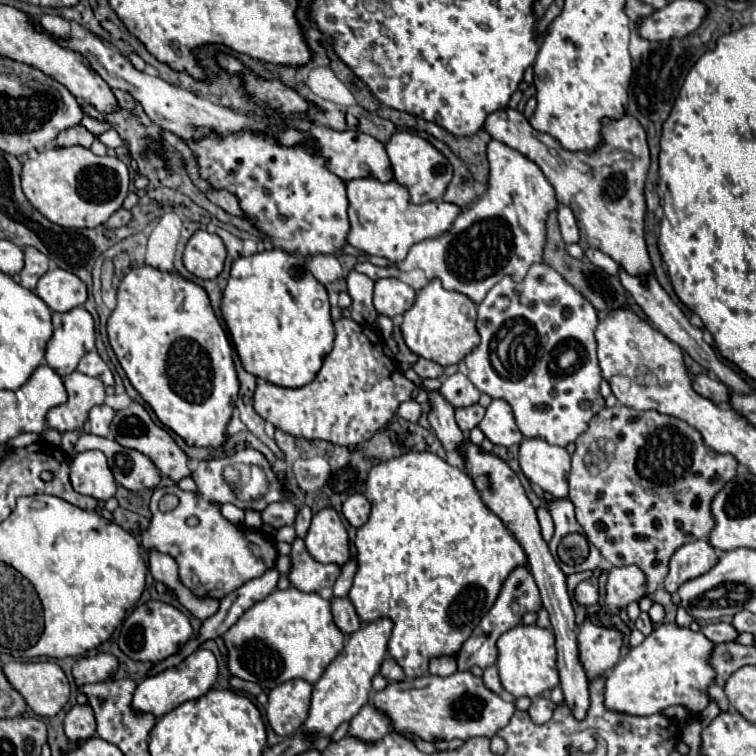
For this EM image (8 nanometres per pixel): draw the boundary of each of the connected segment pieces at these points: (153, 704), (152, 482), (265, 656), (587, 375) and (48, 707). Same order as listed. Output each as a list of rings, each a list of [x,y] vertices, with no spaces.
[[[198,649],[192,655],[188,655],[180,665],[166,669],[154,677],[146,677],[136,693],[134,693],[134,709],[138,711],[148,711],[154,713],[156,717],[162,717],[164,713],[172,711],[176,705],[182,705],[184,701],[192,701],[202,697],[204,693],[208,693],[212,689],[212,685],[216,683],[218,677],[218,659],[210,649]]]
[[[82,433],[78,443],[74,445],[74,451],[88,451],[98,449],[106,455],[108,465],[112,469],[112,475],[116,483],[124,485],[130,491],[140,489],[154,489],[160,483],[160,473],[156,465],[140,451],[122,447],[118,441],[108,437],[96,437],[90,433]]]
[[[296,587],[276,589],[252,605],[224,635],[228,647],[228,669],[232,675],[258,683],[264,691],[290,679],[316,683],[332,659],[342,651],[346,635],[336,627],[330,601],[318,593],[304,593]]]
[[[536,263],[528,269],[522,281],[514,281],[512,277],[500,279],[478,305],[476,329],[480,333],[480,343],[468,357],[464,357],[468,379],[482,393],[512,405],[516,425],[524,437],[540,437],[552,445],[566,447],[588,429],[590,419],[606,403],[600,395],[602,373],[596,357],[596,325],[598,311],[592,303],[568,285],[550,265]]]
[[[52,661],[6,663],[4,673],[36,715],[54,717],[68,703],[70,683]]]

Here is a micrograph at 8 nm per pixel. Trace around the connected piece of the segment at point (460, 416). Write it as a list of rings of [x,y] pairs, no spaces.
[[[470,405],[470,407],[460,407],[456,409],[456,423],[462,429],[464,435],[468,435],[484,417],[484,407],[482,405]]]

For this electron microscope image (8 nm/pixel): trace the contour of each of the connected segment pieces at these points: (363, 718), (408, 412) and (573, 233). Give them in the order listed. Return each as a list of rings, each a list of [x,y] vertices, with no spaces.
[[[366,703],[356,717],[350,721],[348,735],[358,737],[362,741],[380,741],[386,733],[392,731],[392,721],[380,713],[372,703]]]
[[[410,399],[410,401],[400,403],[400,407],[398,407],[398,411],[396,411],[396,413],[398,413],[398,415],[402,415],[402,419],[406,419],[406,421],[416,423],[416,421],[418,421],[418,417],[420,417],[420,405],[418,405],[414,399]]]
[[[558,205],[558,223],[560,223],[560,231],[566,243],[578,243],[578,227],[576,227],[576,219],[572,215],[572,211],[566,205]]]

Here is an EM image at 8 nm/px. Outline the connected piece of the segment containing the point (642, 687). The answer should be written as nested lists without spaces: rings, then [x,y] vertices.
[[[658,623],[642,645],[630,647],[630,653],[608,671],[606,693],[604,693],[606,707],[628,715],[654,715],[670,705],[686,705],[692,713],[704,711],[706,705],[710,703],[708,687],[716,679],[716,671],[712,669],[712,665],[708,665],[708,657],[712,657],[714,647],[716,643],[712,643],[702,631],[678,627],[676,623]]]

